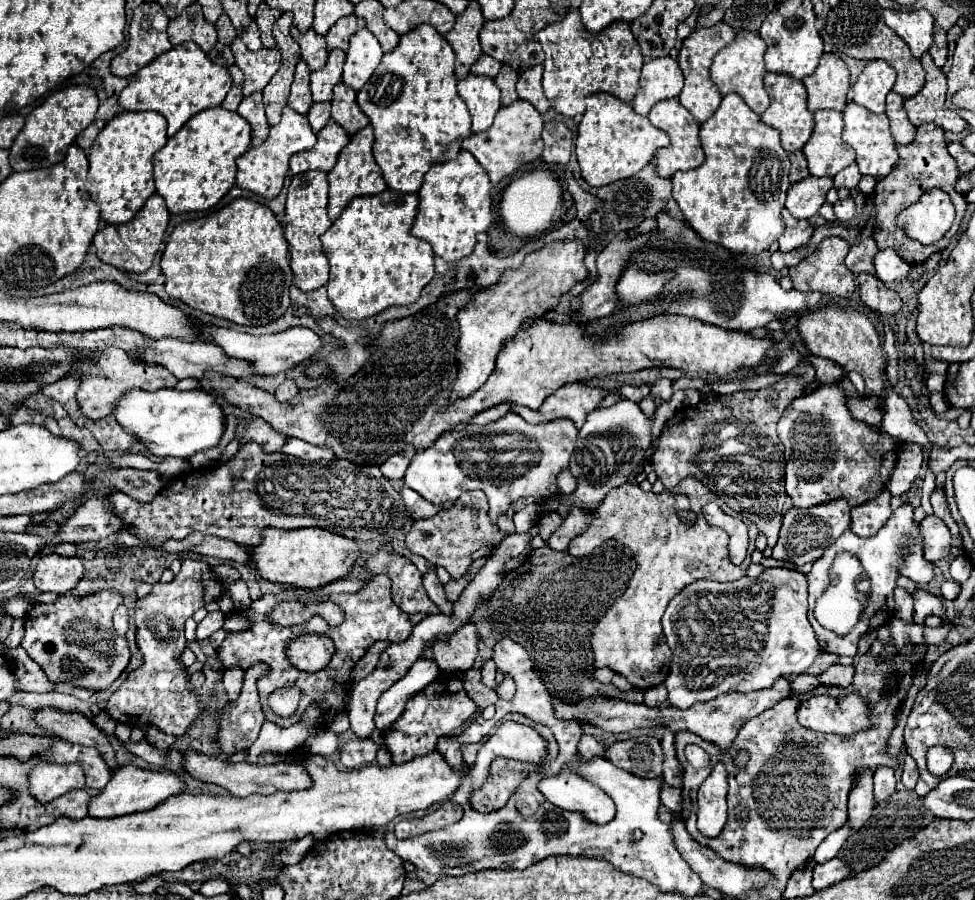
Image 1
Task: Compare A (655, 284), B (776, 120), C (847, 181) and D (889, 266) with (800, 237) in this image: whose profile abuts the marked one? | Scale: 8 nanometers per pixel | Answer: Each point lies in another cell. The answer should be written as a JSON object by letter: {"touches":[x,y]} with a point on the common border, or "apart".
{"A":"apart","B":"apart","C":"apart","D":"apart"}

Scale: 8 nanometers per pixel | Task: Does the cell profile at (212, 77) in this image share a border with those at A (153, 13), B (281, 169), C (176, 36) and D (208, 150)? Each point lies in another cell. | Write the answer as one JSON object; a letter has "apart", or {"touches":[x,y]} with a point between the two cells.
{"A":{"touches":[151,61]},"B":"apart","C":{"touches":[195,44]},"D":{"touches":[192,116]}}

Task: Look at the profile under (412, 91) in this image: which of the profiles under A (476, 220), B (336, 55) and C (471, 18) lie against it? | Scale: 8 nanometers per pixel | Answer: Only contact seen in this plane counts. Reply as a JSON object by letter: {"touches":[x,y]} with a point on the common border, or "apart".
{"A":{"touches":[435,165]},"B":"apart","C":{"touches":[454,56]}}

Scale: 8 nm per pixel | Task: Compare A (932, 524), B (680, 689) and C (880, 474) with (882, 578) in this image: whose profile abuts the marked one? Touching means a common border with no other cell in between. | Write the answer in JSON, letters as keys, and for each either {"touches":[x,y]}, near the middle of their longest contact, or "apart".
{"A":{"touches":[924,546]},"B":{"touches":[809,620]},"C":"apart"}

